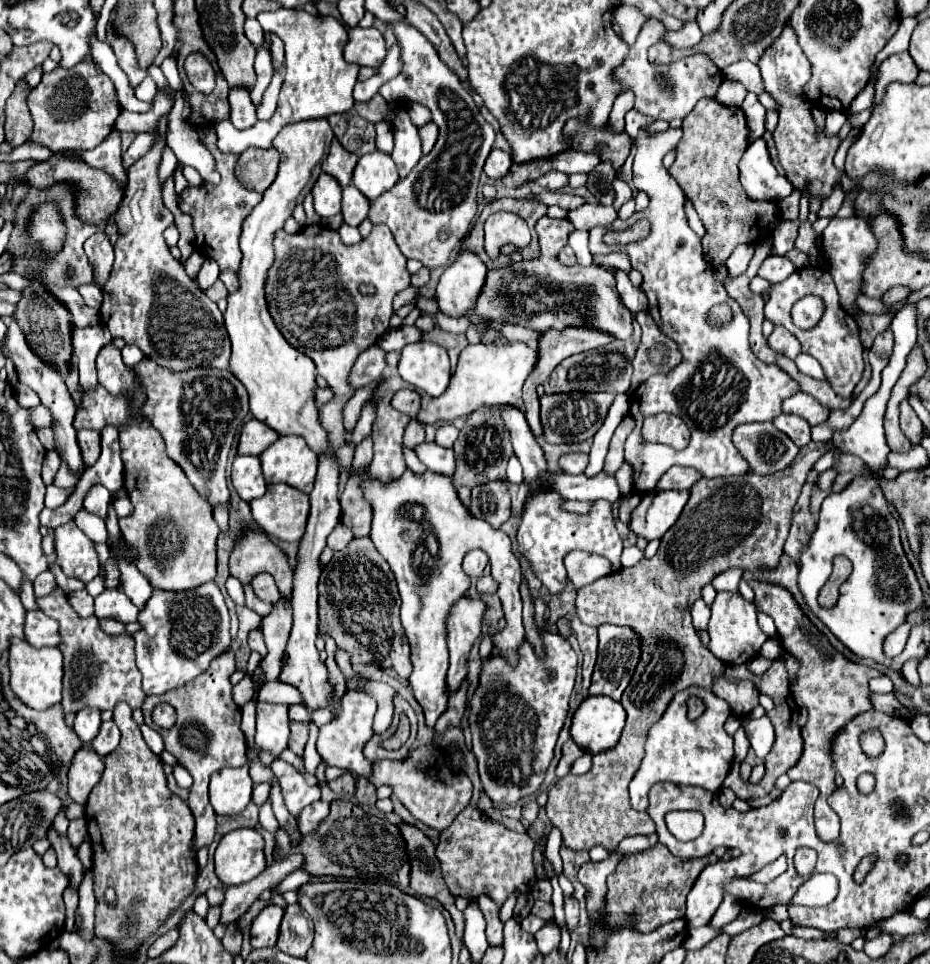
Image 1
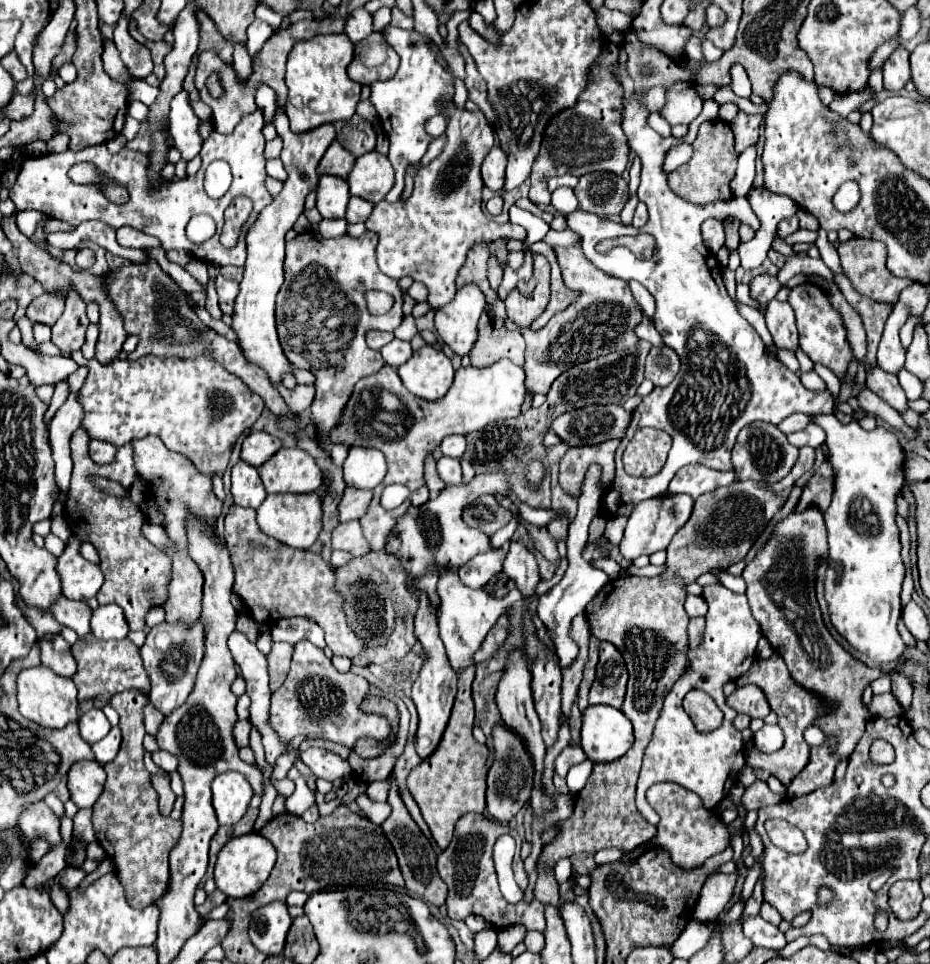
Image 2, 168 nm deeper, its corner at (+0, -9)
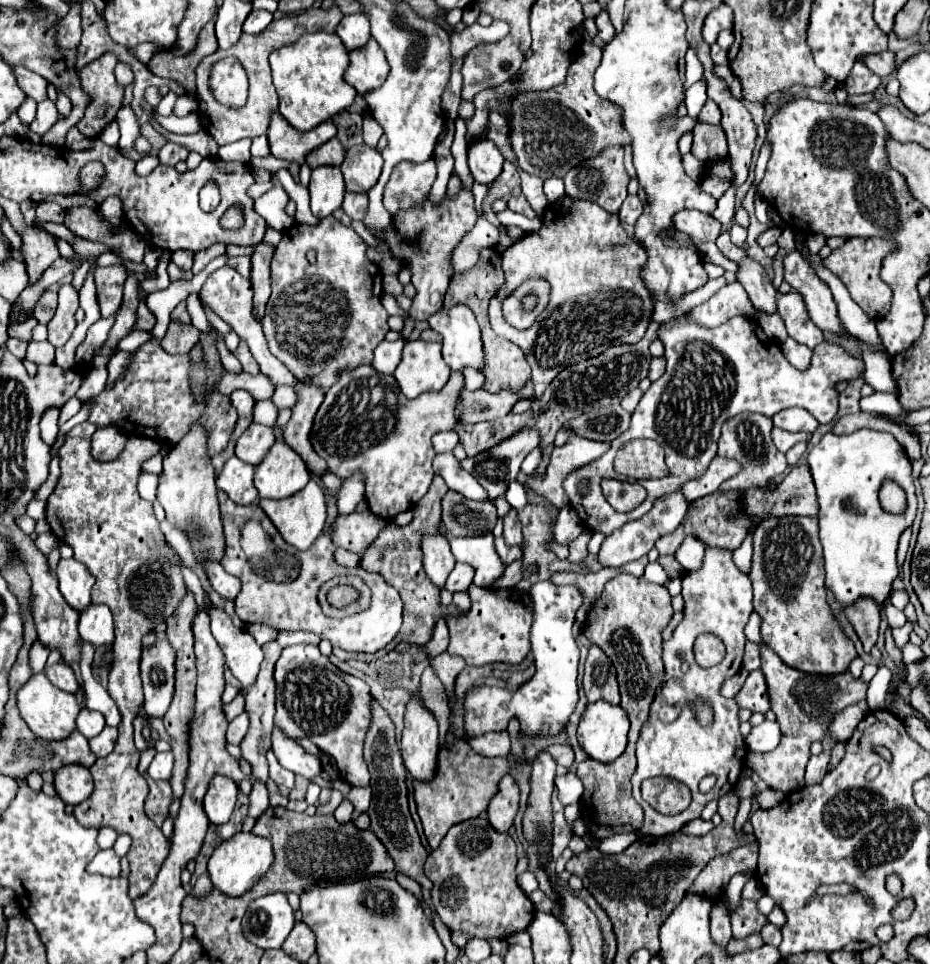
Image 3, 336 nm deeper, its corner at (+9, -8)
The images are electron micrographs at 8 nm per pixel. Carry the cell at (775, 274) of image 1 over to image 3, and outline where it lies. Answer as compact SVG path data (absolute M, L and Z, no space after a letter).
M734 282L718 290L708 302L692 308L688 318L704 326L720 326L738 314L754 318L754 304L750 302L746 288L740 282Z

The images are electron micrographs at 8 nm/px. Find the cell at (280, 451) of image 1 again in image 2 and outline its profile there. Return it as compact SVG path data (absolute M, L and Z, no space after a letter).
M282 447L259 467L267 493L313 493L323 485L315 459L299 447Z

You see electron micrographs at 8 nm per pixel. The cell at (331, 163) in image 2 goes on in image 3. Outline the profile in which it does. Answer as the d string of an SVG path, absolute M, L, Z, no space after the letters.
M332 138L330 142L318 146L318 150L312 150L306 156L306 162L308 162L310 168L318 168L318 166L340 166L344 154L346 154L344 146L336 138Z

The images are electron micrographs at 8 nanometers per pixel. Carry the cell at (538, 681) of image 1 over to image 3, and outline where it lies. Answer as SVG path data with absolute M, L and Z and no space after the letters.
M506 774L506 778L502 778L498 784L498 792L488 804L488 820L498 832L506 832L512 826L514 816L518 812L518 796L520 788L516 780Z

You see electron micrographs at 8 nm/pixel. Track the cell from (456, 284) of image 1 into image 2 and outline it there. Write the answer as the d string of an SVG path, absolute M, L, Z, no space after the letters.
M465 285L457 291L455 299L449 305L437 309L435 329L455 355L469 355L471 345L475 345L477 323L483 313L483 305L485 297L479 287Z

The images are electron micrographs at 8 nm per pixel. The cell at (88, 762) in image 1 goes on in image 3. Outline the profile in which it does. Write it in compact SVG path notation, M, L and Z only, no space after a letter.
M68 764L56 772L54 788L66 804L76 806L92 794L94 782L88 768L78 766L78 764Z

